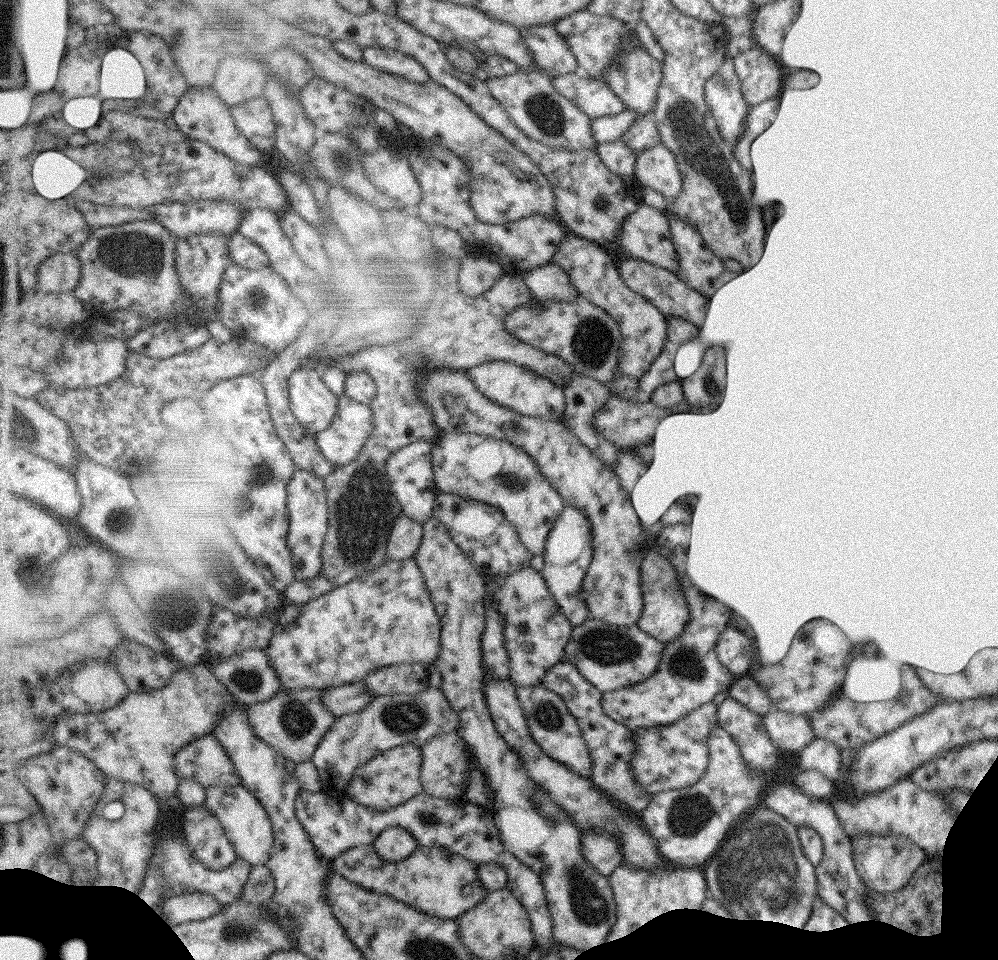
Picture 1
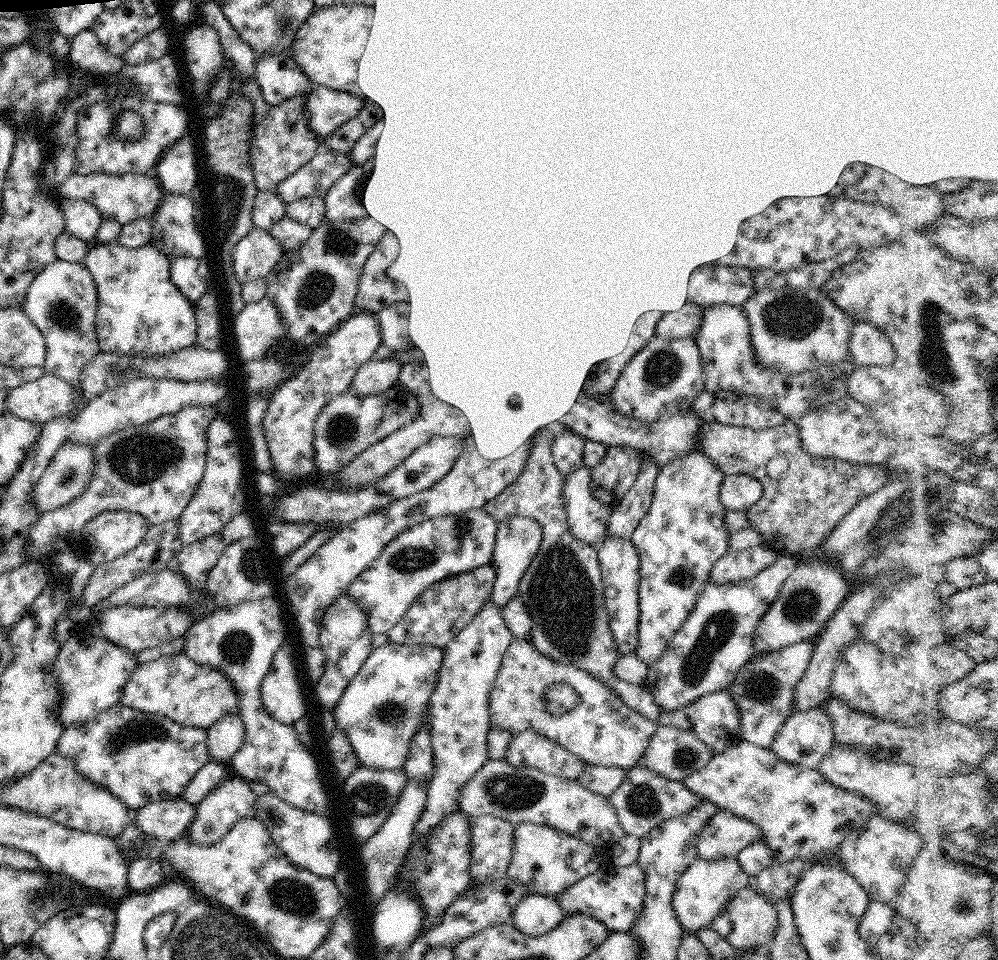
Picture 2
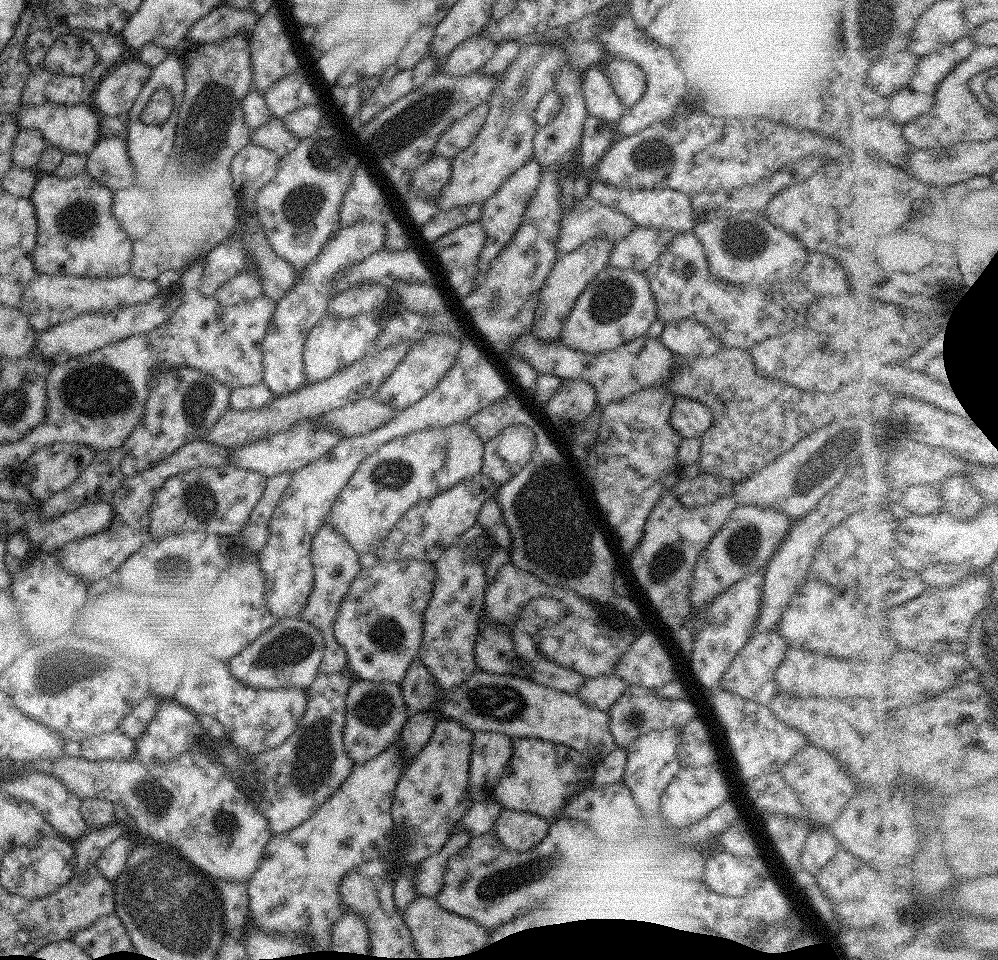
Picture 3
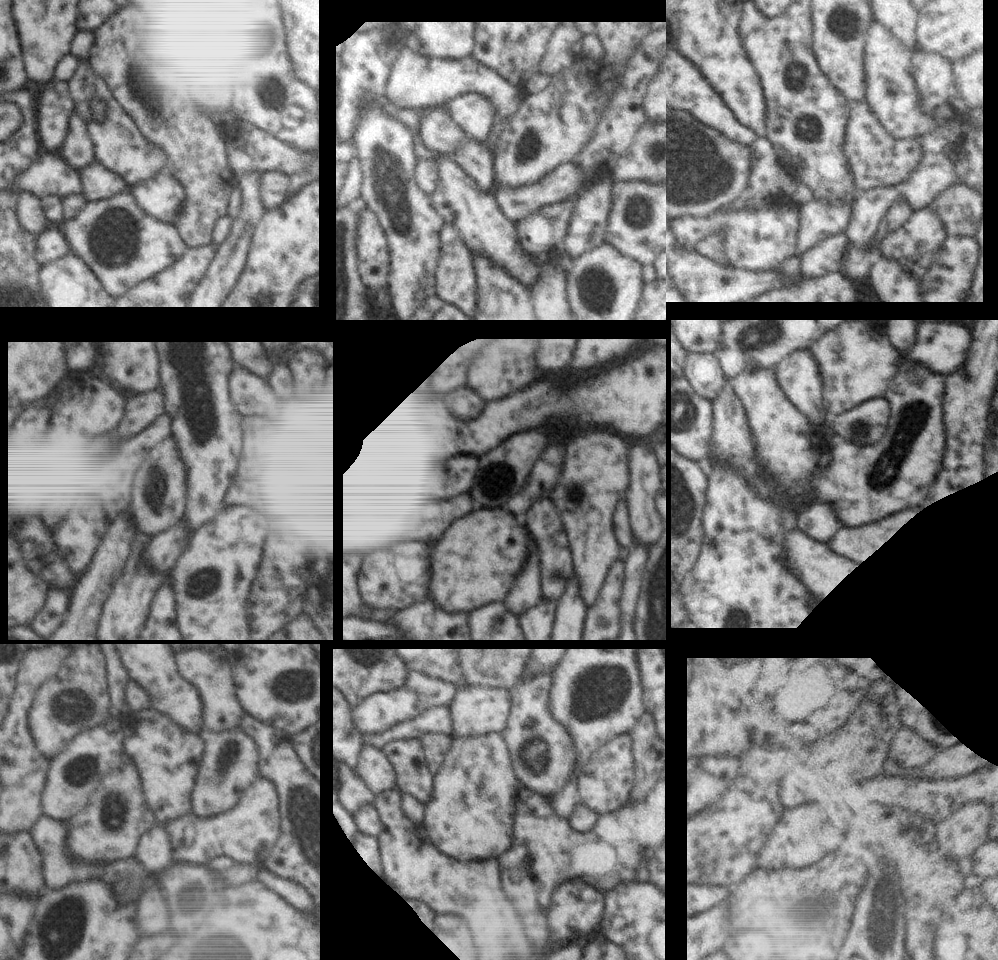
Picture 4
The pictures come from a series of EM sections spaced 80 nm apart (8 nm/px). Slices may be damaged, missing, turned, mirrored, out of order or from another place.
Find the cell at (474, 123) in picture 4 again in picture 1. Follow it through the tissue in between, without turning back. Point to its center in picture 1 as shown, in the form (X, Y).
(237, 79)

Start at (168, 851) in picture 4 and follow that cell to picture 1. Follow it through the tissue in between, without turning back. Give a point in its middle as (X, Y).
(734, 649)

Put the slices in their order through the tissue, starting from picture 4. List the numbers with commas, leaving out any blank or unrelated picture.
4, 3, 2, 1

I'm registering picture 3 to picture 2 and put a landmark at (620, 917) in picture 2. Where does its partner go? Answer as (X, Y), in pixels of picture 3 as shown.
(606, 828)

